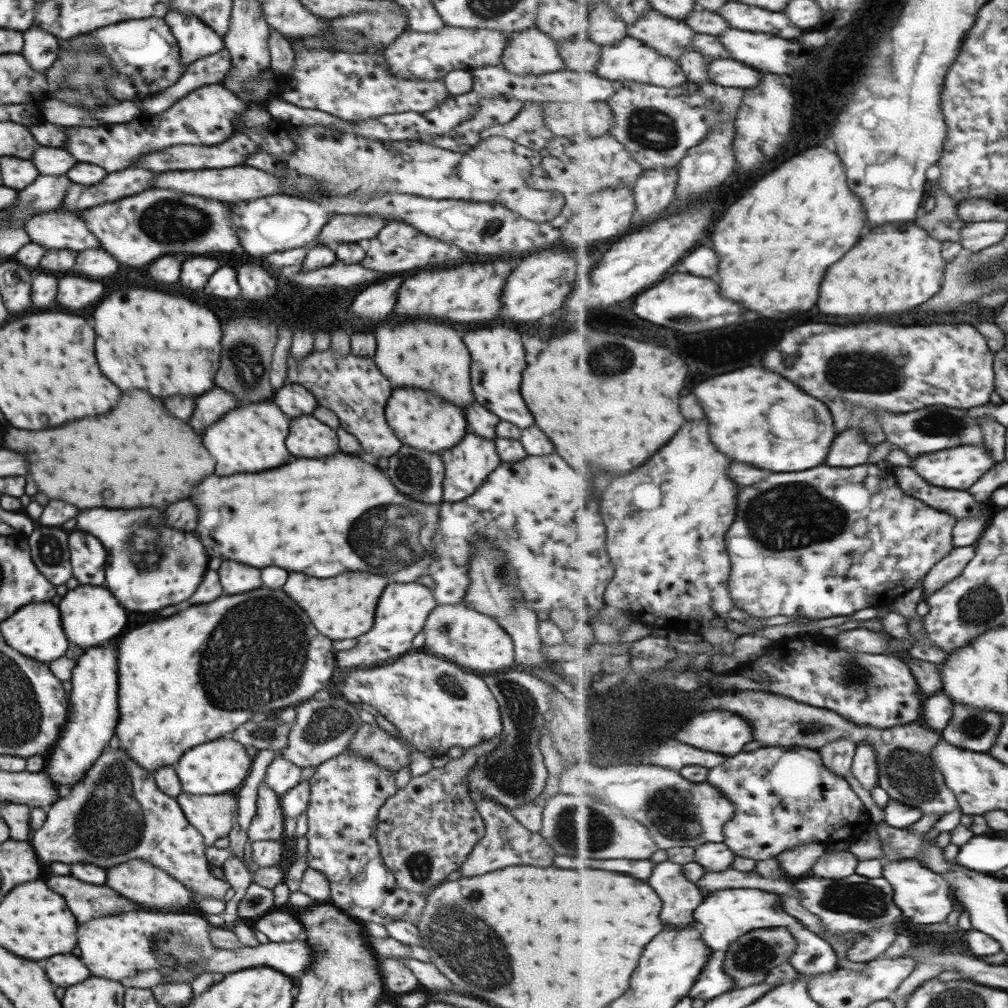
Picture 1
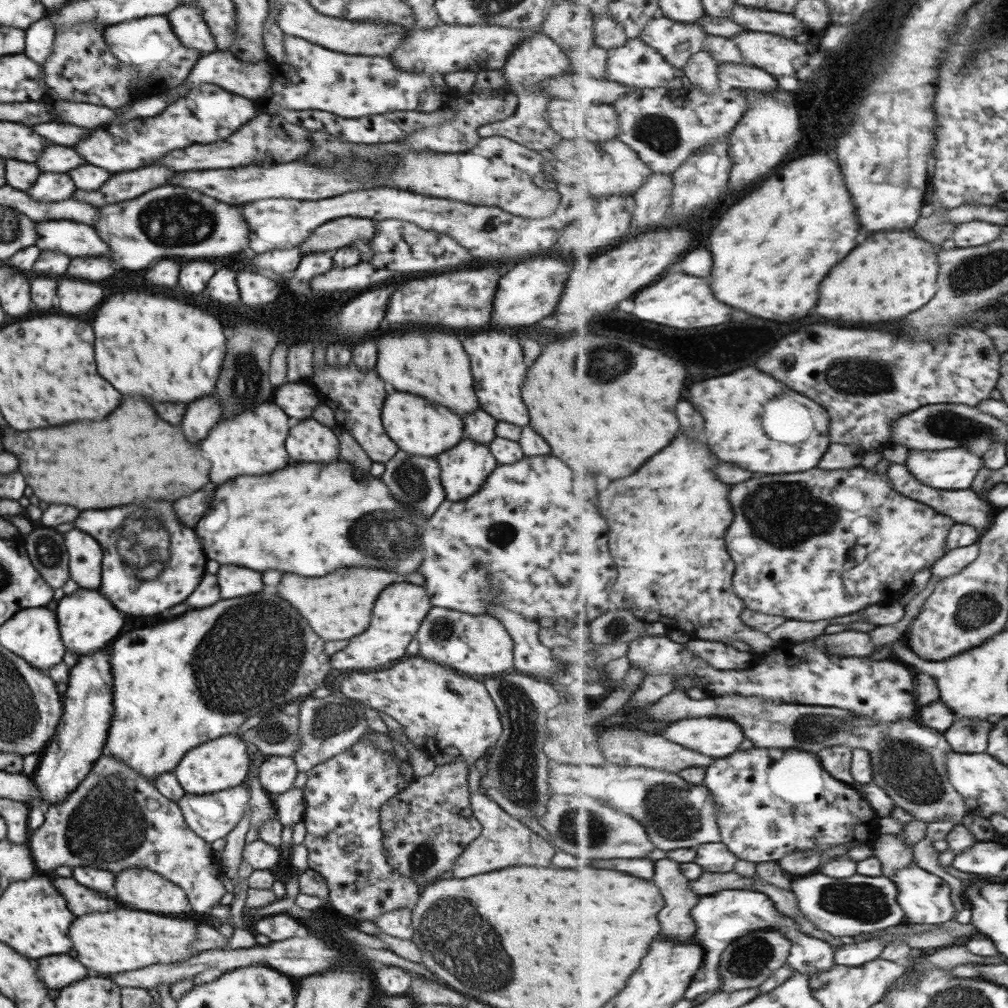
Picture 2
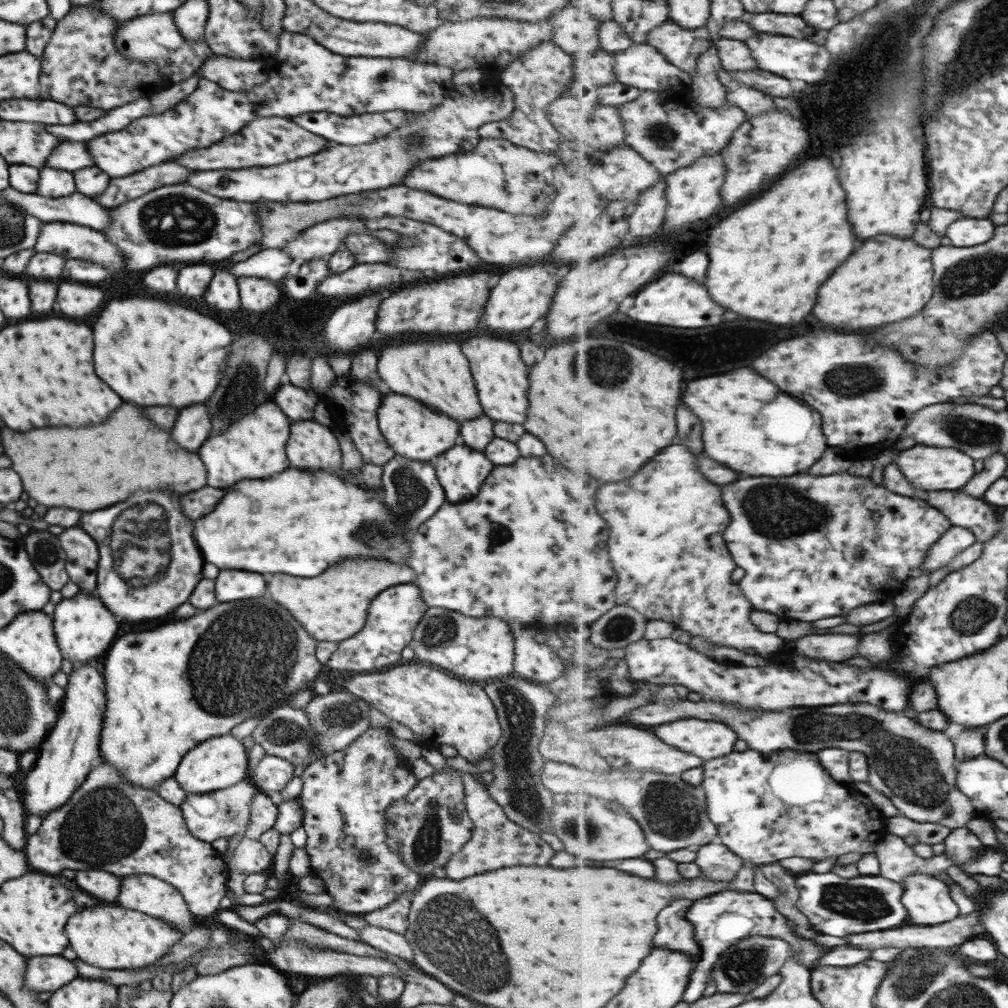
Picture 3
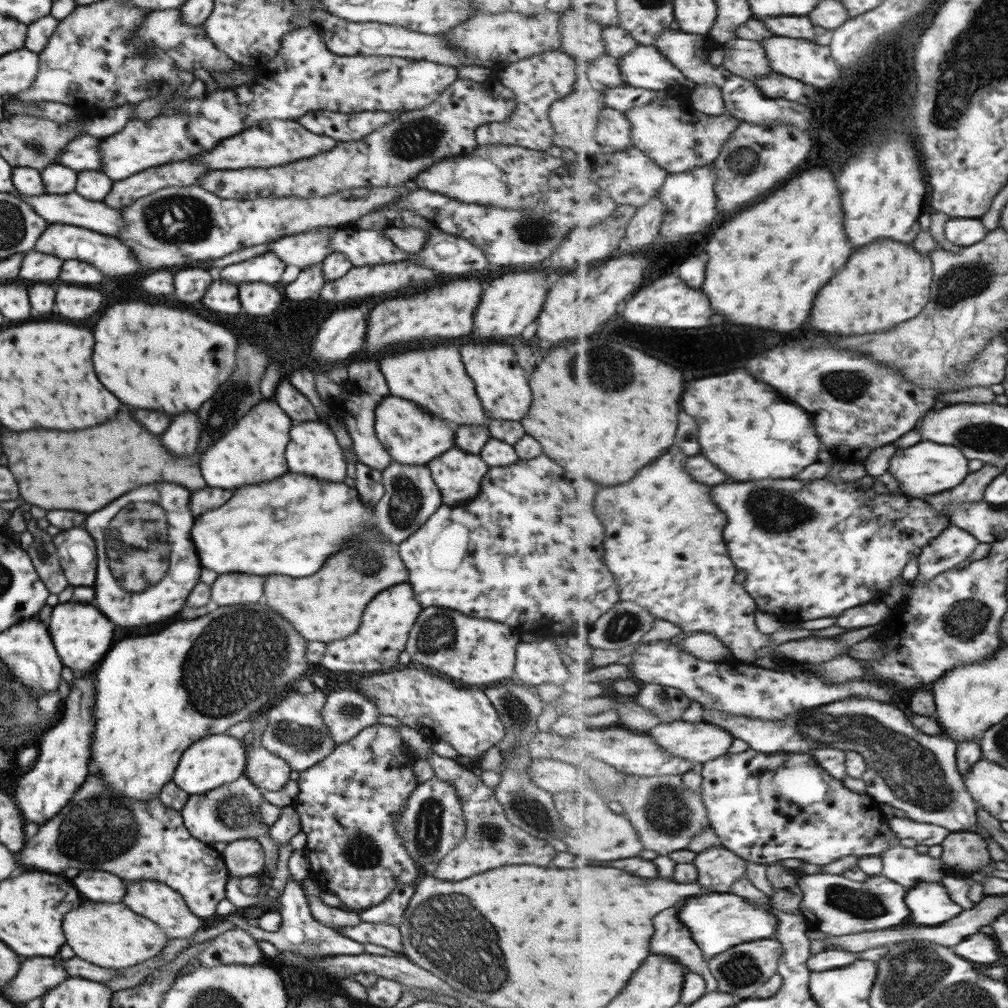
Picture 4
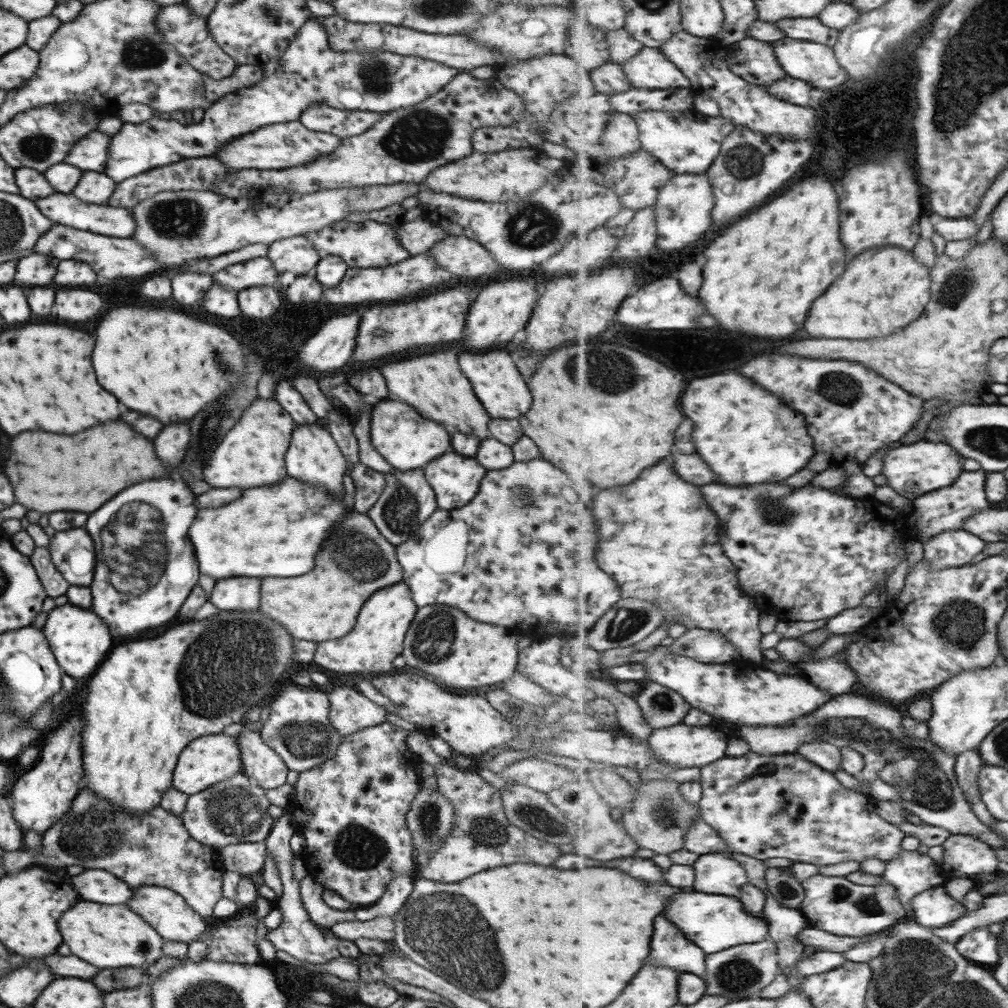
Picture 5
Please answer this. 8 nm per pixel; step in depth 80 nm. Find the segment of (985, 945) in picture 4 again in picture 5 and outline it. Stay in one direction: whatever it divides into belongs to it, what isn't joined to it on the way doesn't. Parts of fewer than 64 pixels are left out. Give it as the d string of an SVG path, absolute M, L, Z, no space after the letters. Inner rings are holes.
M989 925L982 926L963 936L957 950L981 964L995 964L999 962L999 939L998 932L989 932Z

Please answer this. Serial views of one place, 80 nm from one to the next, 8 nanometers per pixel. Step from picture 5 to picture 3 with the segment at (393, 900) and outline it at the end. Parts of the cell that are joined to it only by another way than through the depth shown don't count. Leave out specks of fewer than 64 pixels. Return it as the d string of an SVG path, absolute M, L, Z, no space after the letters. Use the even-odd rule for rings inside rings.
M412 893L396 896L396 899L390 902L385 908L377 908L377 910L368 912L362 916L362 919L364 919L368 925L376 926L377 928L386 928L391 932L396 932L397 934L405 936L406 928L409 928L406 919L408 918L408 910L410 909L411 896Z

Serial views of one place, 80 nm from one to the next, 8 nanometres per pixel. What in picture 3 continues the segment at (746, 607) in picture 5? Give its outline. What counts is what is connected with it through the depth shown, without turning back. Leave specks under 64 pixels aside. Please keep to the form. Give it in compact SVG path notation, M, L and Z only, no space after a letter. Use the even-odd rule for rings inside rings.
M677 444L673 448L665 448L665 452L661 452L661 456L657 456L657 460L651 460L645 468L641 468L639 476L633 476L633 480L623 480L623 482L615 482L615 484L607 484L605 488L599 490L597 495L597 508L601 512L601 517L605 516L605 520L611 526L611 536L609 538L609 550L611 550L611 562L615 564L615 570L619 574L619 586L616 588L616 604L632 606L637 609L649 620L665 620L674 624L676 627L686 630L691 636L704 636L707 641L715 643L715 645L723 645L725 647L737 649L741 652L756 652L756 654L767 654L769 652L777 652L786 650L789 646L785 646L786 641L781 639L777 633L767 633L758 630L757 626L751 622L749 612L754 610L752 601L742 593L739 583L734 583L733 572L737 568L736 561L732 557L728 543L725 541L724 533L728 531L728 526L732 524L731 514L723 504L723 488L709 482L705 478L705 474L699 470L699 458L697 454L689 452L687 446Z

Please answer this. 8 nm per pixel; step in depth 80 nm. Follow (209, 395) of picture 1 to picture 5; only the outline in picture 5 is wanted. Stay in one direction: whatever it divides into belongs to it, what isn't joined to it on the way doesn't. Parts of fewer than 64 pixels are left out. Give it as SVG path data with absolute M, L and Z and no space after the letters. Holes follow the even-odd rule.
M183 422L165 426L153 440L153 448L157 458L167 466L175 466L181 462L187 446L189 446L189 426Z

